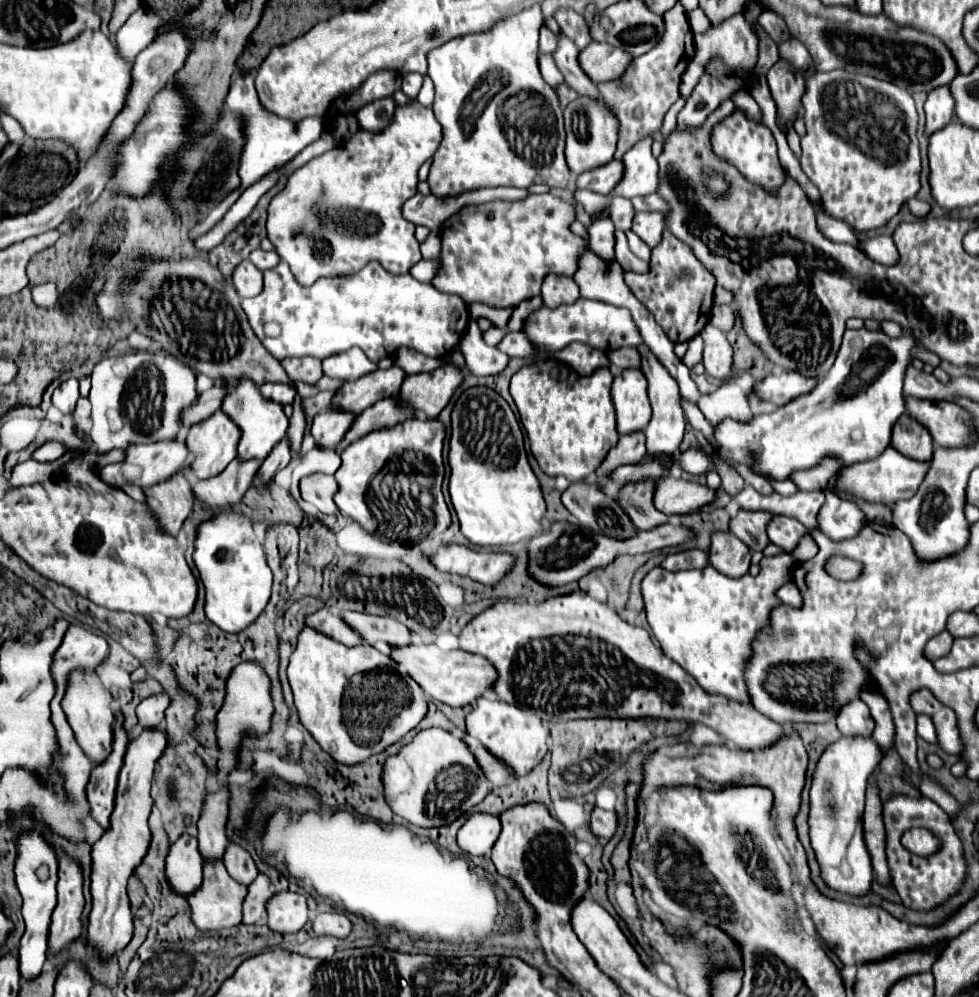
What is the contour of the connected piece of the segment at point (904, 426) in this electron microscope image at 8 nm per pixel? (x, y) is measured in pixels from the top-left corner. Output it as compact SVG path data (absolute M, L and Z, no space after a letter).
M902 414L892 430L892 446L906 454L908 458L926 462L932 458L934 452L934 440L926 426L922 426L918 420L914 420L910 414Z

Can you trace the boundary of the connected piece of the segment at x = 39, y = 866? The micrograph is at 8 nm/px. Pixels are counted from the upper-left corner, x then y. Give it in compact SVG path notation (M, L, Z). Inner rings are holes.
M24 832L18 844L18 858L16 858L16 884L24 898L22 916L26 922L26 932L20 942L18 950L18 970L22 980L34 980L44 966L46 960L46 934L50 926L50 916L56 906L56 872L58 860L54 850L48 842L36 832Z

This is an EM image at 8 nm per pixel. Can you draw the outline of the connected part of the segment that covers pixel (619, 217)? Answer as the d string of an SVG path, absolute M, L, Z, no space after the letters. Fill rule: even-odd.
M612 196L610 200L610 218L618 230L630 230L635 215L632 202L622 196Z

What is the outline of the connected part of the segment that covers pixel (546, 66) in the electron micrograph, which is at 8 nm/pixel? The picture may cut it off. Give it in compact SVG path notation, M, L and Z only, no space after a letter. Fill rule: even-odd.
M540 54L540 72L542 72L544 80L552 88L556 88L556 86L560 86L564 82L562 72L558 70L558 66L556 66L556 62L554 62L554 58L550 54Z

